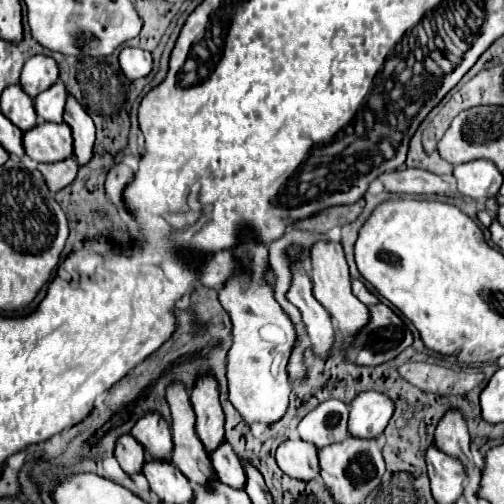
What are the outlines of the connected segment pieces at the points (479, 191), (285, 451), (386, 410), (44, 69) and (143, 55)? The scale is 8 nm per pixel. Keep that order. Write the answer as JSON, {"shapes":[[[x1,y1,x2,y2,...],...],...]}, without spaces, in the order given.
{"shapes":[[[472,160,454,166,454,178,458,182,458,194,472,200,492,198,502,186,502,174,492,160]],[[302,440,284,442,276,452,276,462,284,474,302,482,314,480,320,472,316,448]],[[362,392,350,404,348,430,354,438,380,438,394,412,392,400,380,392]],[[38,54,26,60,24,68,22,68,22,78,20,78,20,86,24,88,24,92,28,96,36,96,42,90,50,88,52,84,56,84,58,80,58,64,54,58]],[[122,48,120,52,120,68,128,80,138,80,148,76,152,70,152,56,142,48]]]}

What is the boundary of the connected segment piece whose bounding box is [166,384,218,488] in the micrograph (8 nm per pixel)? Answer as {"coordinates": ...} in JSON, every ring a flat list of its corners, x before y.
{"coordinates":[[170,384,168,392,166,392,166,398,168,398,168,404,170,404,170,412,172,412,172,438,174,438,172,464,192,482,192,486,208,488,210,482,216,482,218,478,216,478,216,472,212,470,210,458,208,458,200,438,196,436,196,430,194,430,196,416,194,416,194,410,192,410,192,404,190,404,190,396,184,390,182,384]]}

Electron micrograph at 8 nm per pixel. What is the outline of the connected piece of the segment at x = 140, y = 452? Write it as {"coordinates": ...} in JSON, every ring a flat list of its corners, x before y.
{"coordinates":[[126,434,126,436,118,438,116,450,114,450,114,458,118,460,120,468,128,476,132,476,132,474,142,472,142,466,144,466,144,448,130,434]]}

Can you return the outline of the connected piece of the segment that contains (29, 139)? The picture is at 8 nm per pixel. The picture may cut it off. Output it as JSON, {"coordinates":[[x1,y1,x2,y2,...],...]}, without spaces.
{"coordinates":[[40,122,24,132,22,146,34,162,60,162,72,156,72,132,68,124]]}

